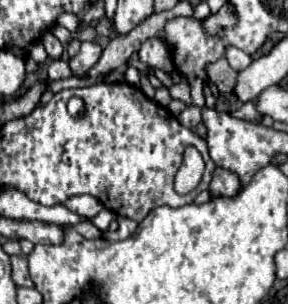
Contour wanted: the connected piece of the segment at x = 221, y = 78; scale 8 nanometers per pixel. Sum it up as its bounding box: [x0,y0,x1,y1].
[205,57,237,92]

